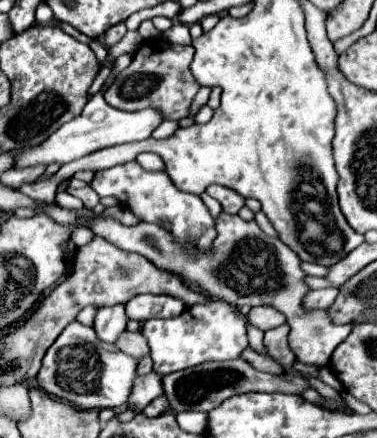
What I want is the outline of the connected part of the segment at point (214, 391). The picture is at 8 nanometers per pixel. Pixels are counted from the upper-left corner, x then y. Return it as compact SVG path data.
M228 360L228 362L208 362L200 364L196 368L188 368L182 372L174 372L164 376L164 392L170 402L170 408L178 412L186 410L202 410L210 412L212 408L220 406L226 398L234 394L246 394L246 392L286 392L286 394L302 394L306 388L310 388L308 380L302 376L292 374L266 374L256 368L252 368L246 360Z

